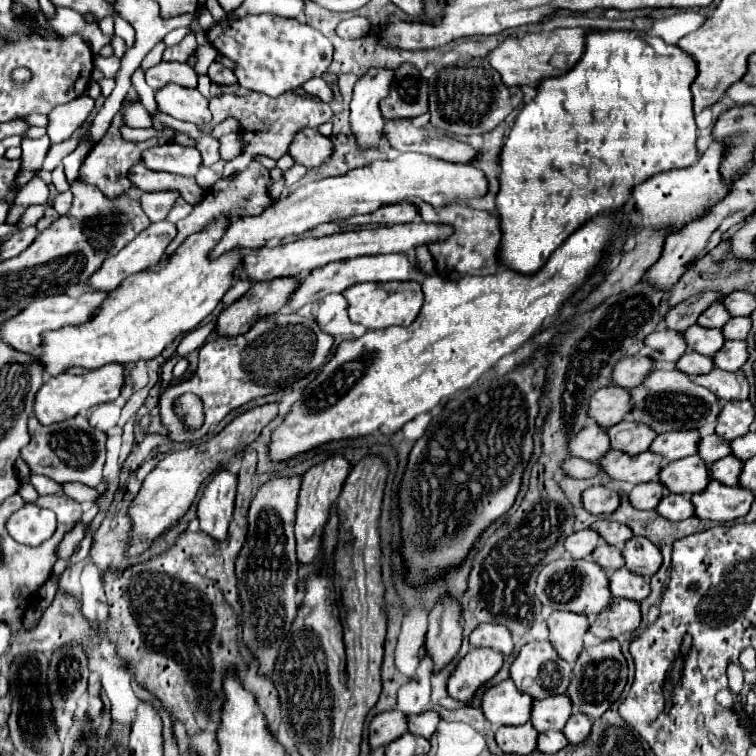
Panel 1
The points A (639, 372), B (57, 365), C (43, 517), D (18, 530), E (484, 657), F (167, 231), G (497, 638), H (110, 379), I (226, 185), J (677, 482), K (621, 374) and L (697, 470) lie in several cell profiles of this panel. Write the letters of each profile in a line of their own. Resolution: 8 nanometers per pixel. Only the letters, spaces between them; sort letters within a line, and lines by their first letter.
A K
B
C D
E
F
G
H
I
J L

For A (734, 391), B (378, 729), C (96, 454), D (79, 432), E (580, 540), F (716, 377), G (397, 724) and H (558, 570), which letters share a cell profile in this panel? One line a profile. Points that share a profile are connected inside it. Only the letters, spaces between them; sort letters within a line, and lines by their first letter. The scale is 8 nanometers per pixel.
A F
B G
C D
E
H

